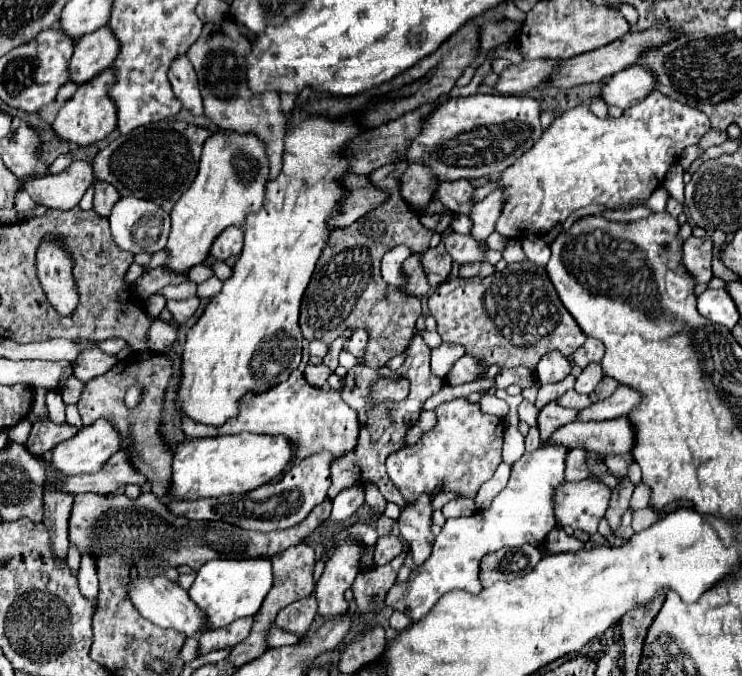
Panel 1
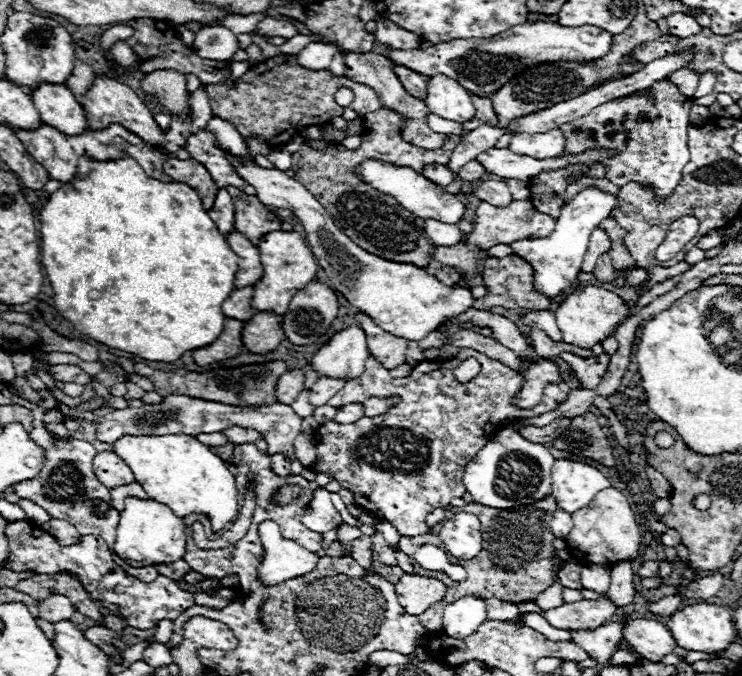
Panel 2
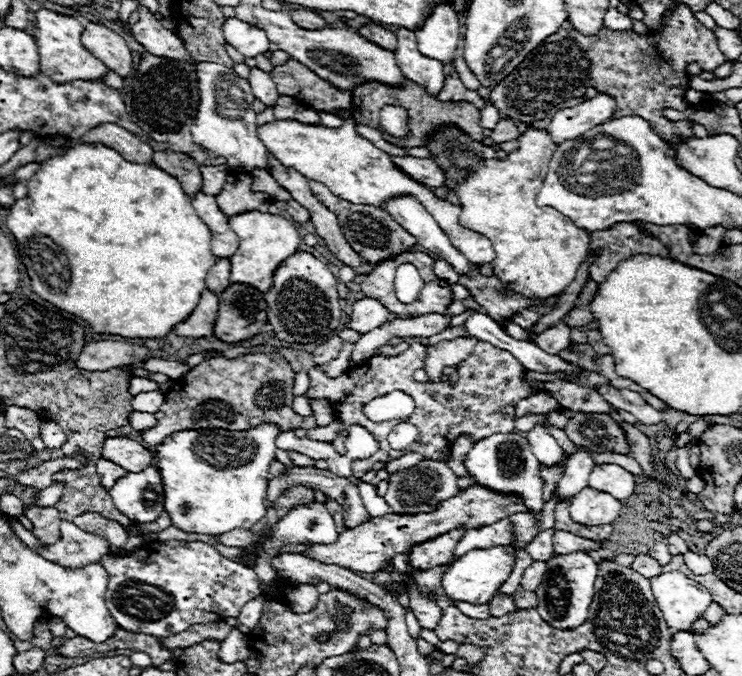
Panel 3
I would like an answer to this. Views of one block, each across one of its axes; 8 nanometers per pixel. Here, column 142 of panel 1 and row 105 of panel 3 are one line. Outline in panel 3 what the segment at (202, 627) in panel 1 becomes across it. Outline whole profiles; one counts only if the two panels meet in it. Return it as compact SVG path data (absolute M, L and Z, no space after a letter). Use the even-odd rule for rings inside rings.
M600 92L578 106L558 110L546 130L558 144L568 138L578 138L586 130L612 120L614 110L616 110L616 100L610 94Z

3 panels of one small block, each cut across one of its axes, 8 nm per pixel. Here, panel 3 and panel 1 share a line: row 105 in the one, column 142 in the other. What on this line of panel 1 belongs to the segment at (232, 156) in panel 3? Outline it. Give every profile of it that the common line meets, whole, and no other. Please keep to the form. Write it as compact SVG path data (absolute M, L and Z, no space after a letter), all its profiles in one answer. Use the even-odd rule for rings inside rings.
M126 196L126 198L120 198L112 208L110 230L112 230L114 242L122 250L128 250L132 254L158 252L158 250L162 250L166 246L166 240L168 240L168 234L170 234L170 214L166 214L154 202L146 202L142 198Z

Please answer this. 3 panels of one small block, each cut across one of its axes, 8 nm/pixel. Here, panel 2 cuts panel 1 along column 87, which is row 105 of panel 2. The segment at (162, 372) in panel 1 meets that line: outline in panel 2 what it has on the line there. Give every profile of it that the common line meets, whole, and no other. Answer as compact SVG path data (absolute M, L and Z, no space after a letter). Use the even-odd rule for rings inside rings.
M370 52L370 54L346 54L344 64L346 64L346 76L350 80L372 86L378 92L382 106L392 108L392 110L396 110L396 112L400 112L400 114L404 114L408 118L408 126L402 130L402 138L406 142L414 142L414 146L422 146L426 150L440 148L446 142L444 134L436 134L436 132L432 132L428 128L428 124L426 124L426 112L428 112L426 104L418 102L418 98L410 98L410 94L406 94L404 86L398 82L398 76L394 74L394 70L390 70L392 64L382 54L376 54L376 52Z

